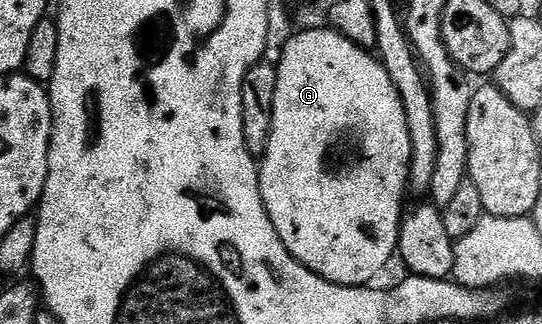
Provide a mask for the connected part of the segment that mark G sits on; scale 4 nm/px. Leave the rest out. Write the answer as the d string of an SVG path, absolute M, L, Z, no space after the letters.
M331 27L324 29L308 29L305 33L293 32L292 37L282 51L279 64L276 65L278 87L274 91L272 104L272 134L270 143L266 147L260 166L260 190L262 203L268 212L270 223L274 223L274 231L286 243L290 255L300 261L312 273L326 279L335 285L350 285L364 287L372 281L388 265L391 257L395 258L400 243L400 223L404 219L406 204L404 205L404 192L410 189L412 175L412 144L408 130L408 116L402 107L400 88L390 79L388 69L375 52L355 45Z

